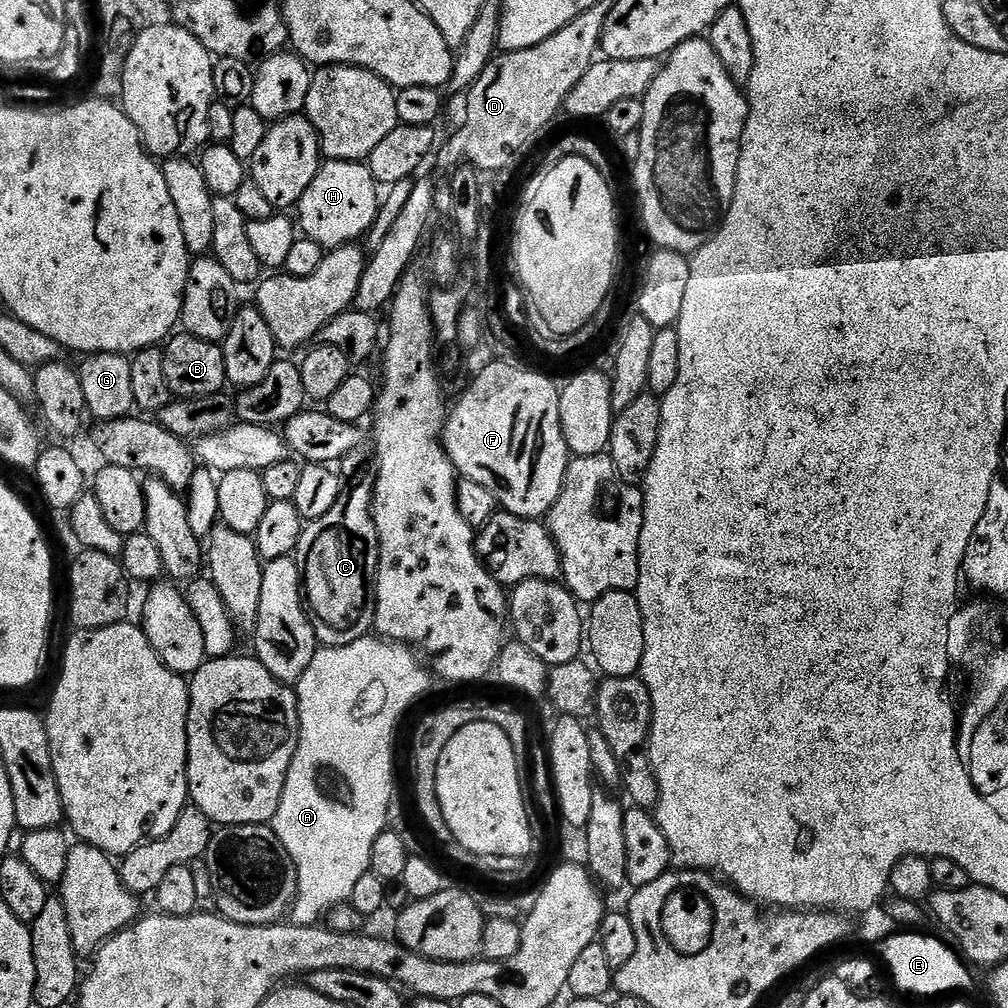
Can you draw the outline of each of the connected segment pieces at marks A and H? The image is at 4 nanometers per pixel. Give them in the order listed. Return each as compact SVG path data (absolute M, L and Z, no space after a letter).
M369 634L363 636L358 642L350 642L350 646L317 647L314 658L310 658L310 666L306 666L302 678L297 680L294 685L298 700L298 718L300 719L298 750L294 750L290 770L286 774L282 802L278 802L278 810L270 821L270 827L278 834L282 846L286 846L296 867L296 898L292 901L290 909L291 923L319 925L322 918L327 917L334 904L351 901L358 878L362 878L362 874L370 871L370 850L374 850L374 838L378 838L378 834L382 834L389 827L388 807L392 804L392 743L396 740L396 727L400 724L400 716L406 715L408 707L428 688L430 672L425 665L425 669L420 665L419 659L421 660L421 657L409 645L389 642Z
M328 160L321 163L314 182L310 182L310 190L302 194L298 205L298 228L307 239L318 242L326 250L340 248L344 244L356 244L359 236L364 236L372 228L376 215L380 212L380 196L376 179L368 169L367 163L354 160Z

